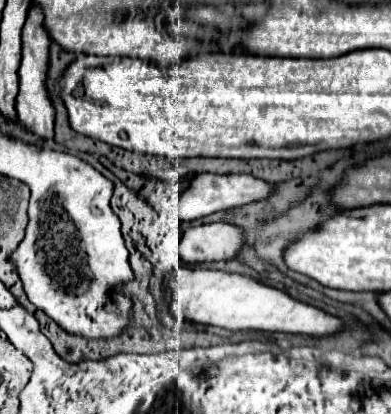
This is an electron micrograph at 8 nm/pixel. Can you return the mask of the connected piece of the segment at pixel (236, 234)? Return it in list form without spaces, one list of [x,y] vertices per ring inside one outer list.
[[[209,223],[187,227],[181,235],[179,253],[189,265],[203,261],[233,259],[243,245],[243,231],[229,223]]]

